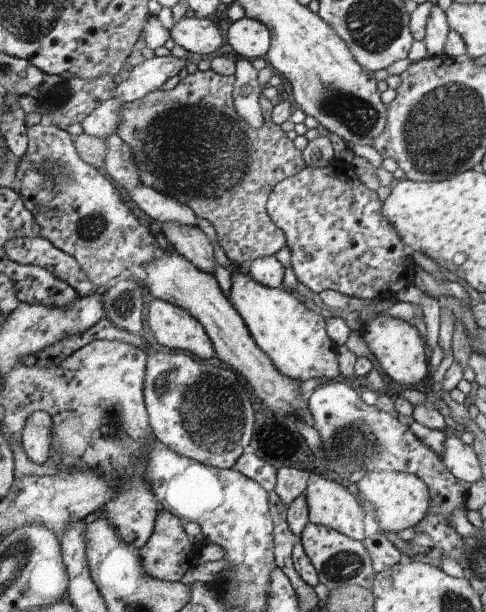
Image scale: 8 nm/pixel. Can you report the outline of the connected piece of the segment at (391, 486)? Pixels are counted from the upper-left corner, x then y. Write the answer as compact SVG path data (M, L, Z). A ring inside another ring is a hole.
M376 471L366 473L358 482L357 487L362 496L374 504L376 522L382 530L399 532L404 528L414 527L427 516L430 495L428 485L415 474L400 471Z

